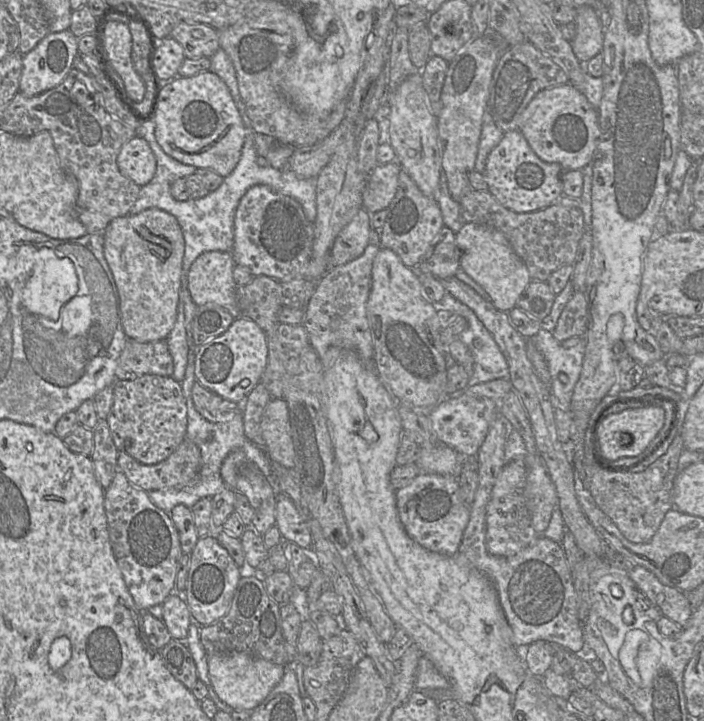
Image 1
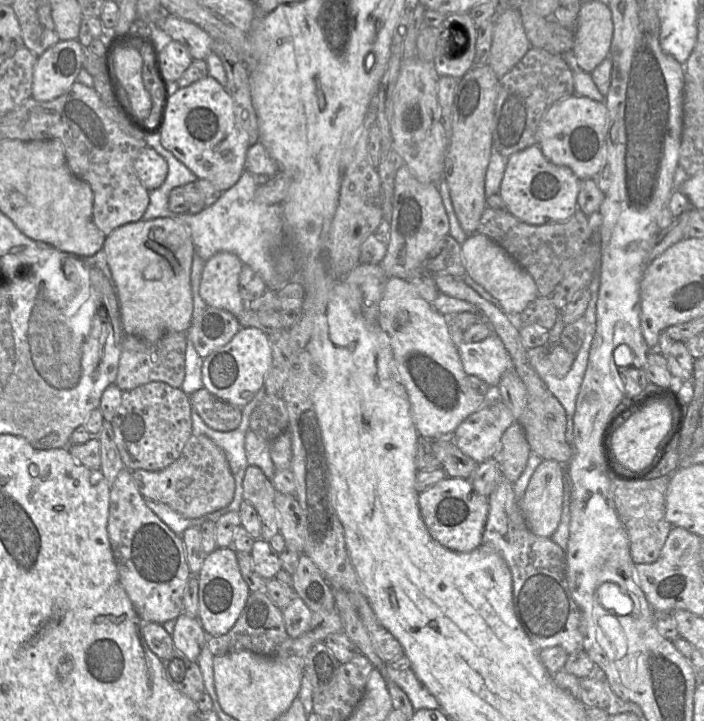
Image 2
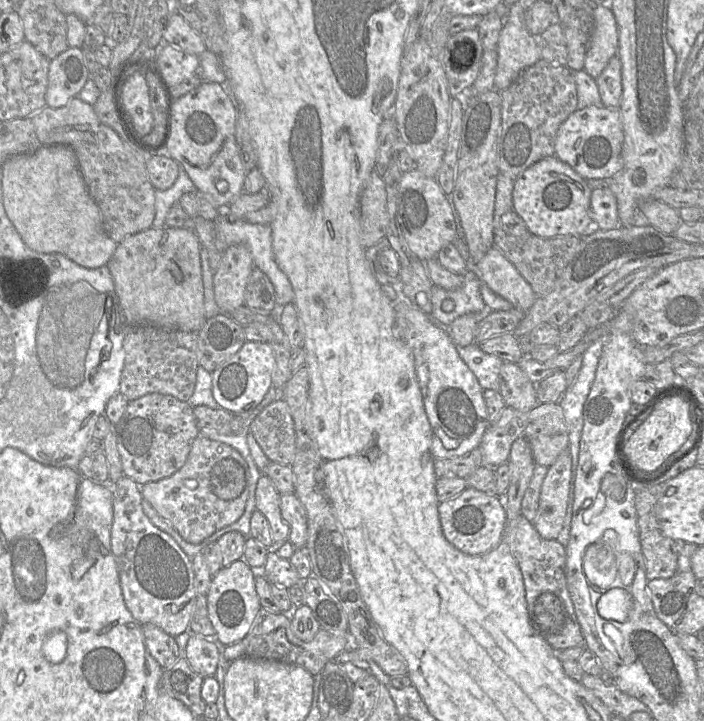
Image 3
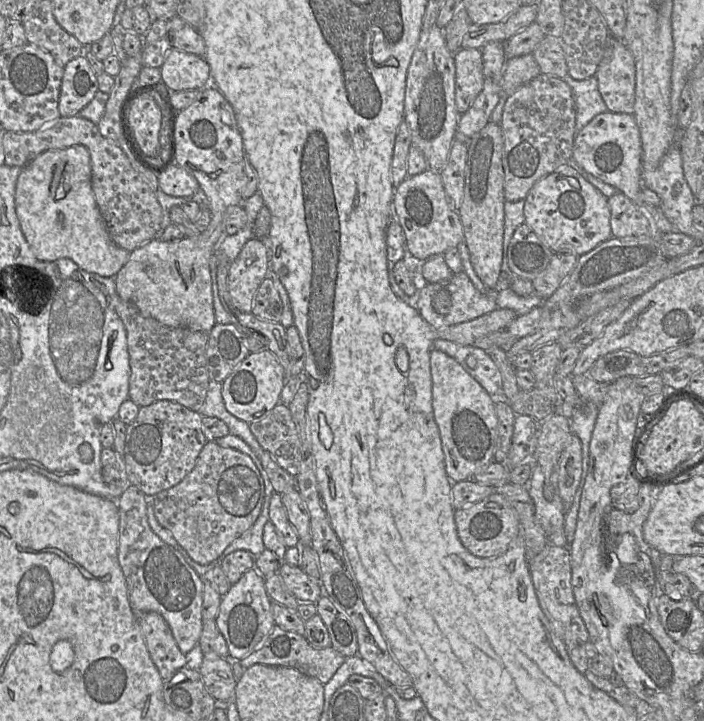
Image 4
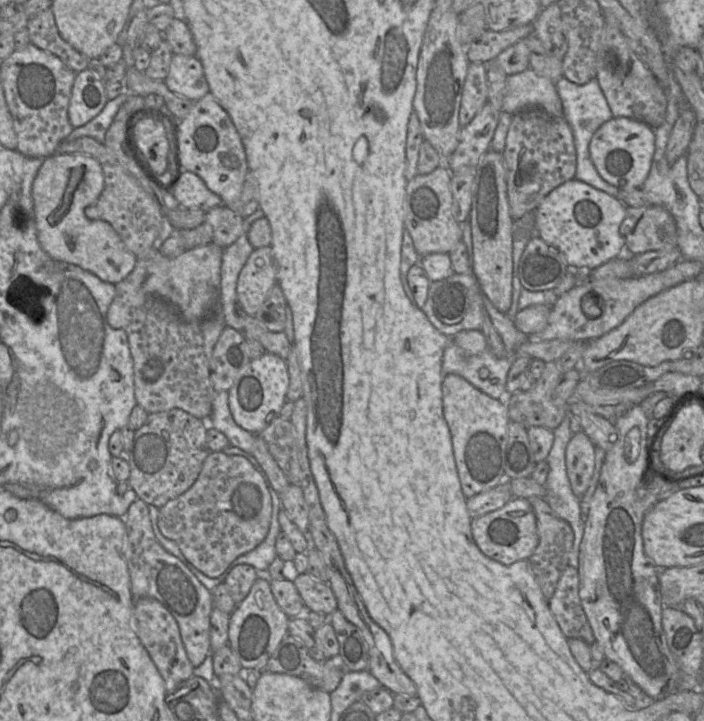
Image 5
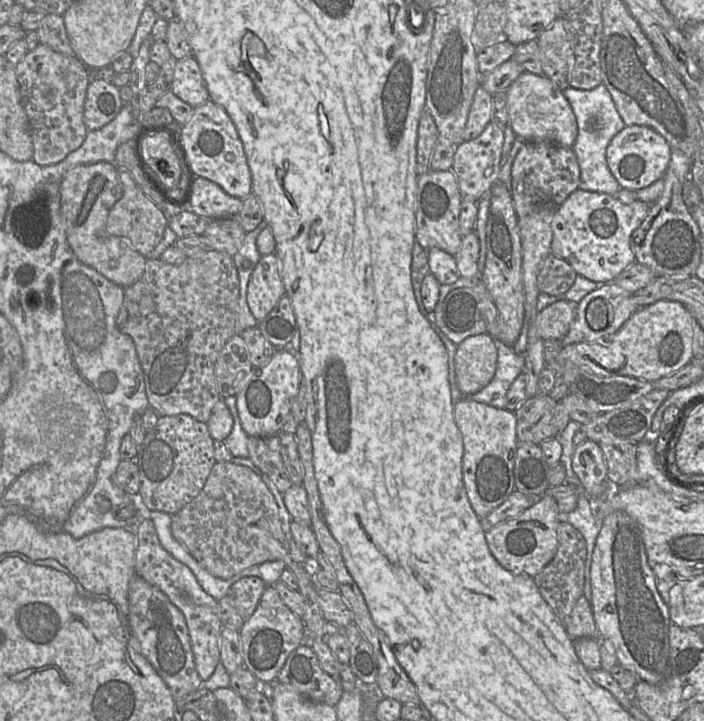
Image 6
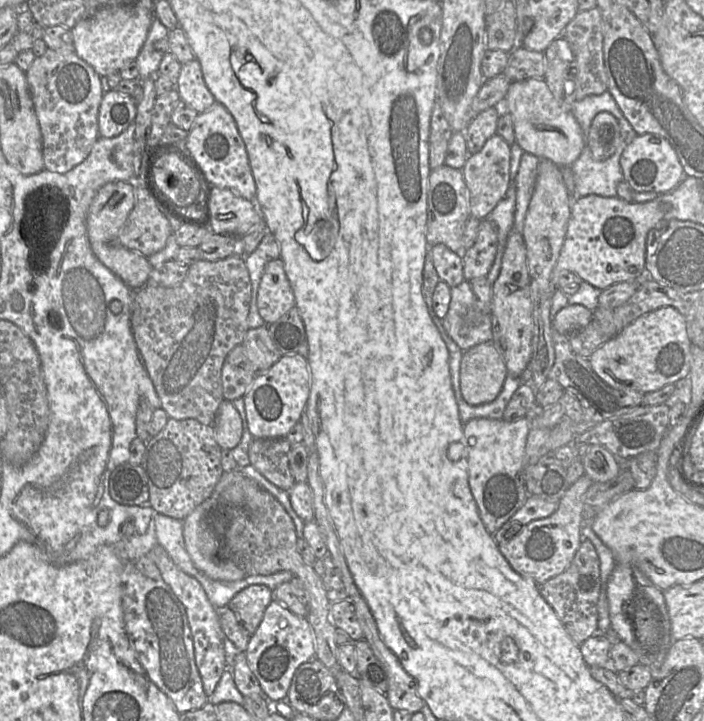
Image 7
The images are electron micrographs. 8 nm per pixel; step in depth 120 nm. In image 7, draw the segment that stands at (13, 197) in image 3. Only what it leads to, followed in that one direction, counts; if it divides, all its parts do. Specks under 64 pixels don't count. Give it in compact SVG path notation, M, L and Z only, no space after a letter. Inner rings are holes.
M127 181L110 182L102 186L94 196L86 219L87 235L95 256L132 290L143 287L153 270L148 257L131 250L114 239L126 222L135 203L134 186Z

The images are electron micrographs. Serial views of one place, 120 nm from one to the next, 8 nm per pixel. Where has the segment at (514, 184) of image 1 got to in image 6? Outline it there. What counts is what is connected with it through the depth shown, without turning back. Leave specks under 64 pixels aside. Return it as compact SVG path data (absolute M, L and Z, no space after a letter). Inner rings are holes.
M578 188L555 210L551 222L551 253L565 260L577 275L599 285L610 283L636 261L630 239L651 206L640 200L625 205L616 196Z

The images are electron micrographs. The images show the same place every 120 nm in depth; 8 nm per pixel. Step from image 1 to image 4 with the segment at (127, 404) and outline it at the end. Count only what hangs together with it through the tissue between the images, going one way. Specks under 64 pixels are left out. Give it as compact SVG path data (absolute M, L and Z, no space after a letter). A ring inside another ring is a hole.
M170 400L140 407L126 432L124 459L130 484L146 496L154 497L181 482L194 468L207 442L202 431L202 417L198 411Z

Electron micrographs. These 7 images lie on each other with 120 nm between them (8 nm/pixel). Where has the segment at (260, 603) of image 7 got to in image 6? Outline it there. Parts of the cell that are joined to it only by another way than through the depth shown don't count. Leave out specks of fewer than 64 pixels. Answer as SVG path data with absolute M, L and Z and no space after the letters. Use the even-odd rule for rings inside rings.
M257 576L243 577L231 586L229 596L244 622L257 609L266 586L267 584Z

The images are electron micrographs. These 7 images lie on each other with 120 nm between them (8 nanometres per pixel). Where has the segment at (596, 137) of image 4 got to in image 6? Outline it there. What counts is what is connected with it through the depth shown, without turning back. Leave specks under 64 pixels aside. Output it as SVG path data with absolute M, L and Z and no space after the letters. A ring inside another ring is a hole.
M625 126L609 143L606 161L609 170L621 188L638 191L663 179L671 158L671 148L666 139L647 126Z

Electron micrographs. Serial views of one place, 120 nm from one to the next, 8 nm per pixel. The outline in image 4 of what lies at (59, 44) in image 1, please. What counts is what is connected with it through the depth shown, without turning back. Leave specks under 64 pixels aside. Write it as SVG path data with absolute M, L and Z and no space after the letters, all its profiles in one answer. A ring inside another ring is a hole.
M84 55L72 59L63 68L58 108L61 117L72 117L99 91L97 76Z

